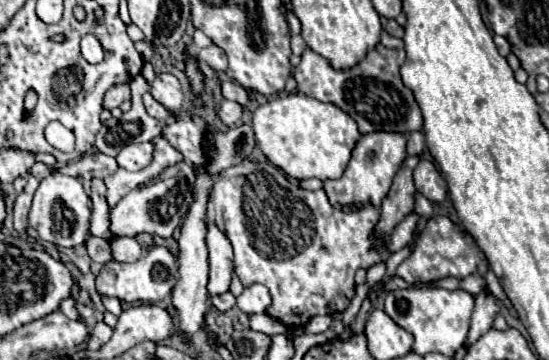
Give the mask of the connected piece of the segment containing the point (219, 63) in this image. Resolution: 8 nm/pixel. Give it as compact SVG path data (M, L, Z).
M211 44L209 48L199 50L199 58L205 60L205 62L207 62L213 70L217 70L217 72L227 70L227 56L225 56L225 52L223 52L219 46L215 46L215 44Z

